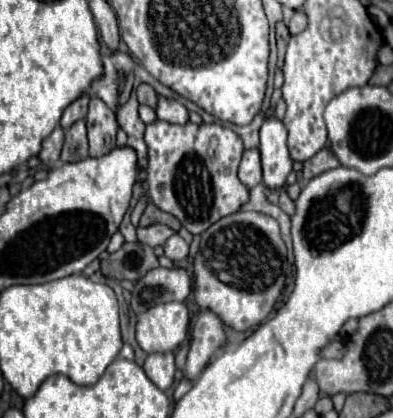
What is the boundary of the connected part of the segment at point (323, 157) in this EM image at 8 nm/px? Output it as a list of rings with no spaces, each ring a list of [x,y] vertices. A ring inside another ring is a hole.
[[[323,148],[313,158],[305,160],[303,176],[305,176],[305,180],[311,180],[311,178],[315,178],[315,176],[319,176],[319,174],[323,174],[327,170],[337,168],[337,166],[339,166],[337,156],[333,156],[333,152],[329,148]]]

